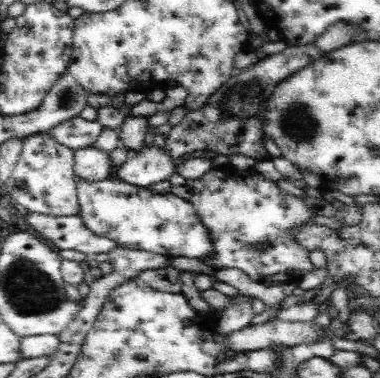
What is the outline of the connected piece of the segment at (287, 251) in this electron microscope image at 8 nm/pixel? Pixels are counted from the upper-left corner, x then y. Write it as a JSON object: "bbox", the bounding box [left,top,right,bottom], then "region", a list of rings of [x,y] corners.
{"bbox":[190,165,313,287],"region":[[[231,165],[222,168],[213,167],[194,181],[191,189],[190,203],[197,211],[201,224],[207,229],[207,236],[211,240],[211,253],[208,262],[199,258],[199,263],[206,264],[211,271],[219,272],[223,269],[234,268],[243,271],[252,281],[272,287],[280,284],[297,284],[301,277],[312,269],[310,253],[299,248],[289,230],[303,223],[313,223],[312,211],[309,211],[301,198],[279,190],[275,181],[267,180],[253,168],[238,170]]]}

